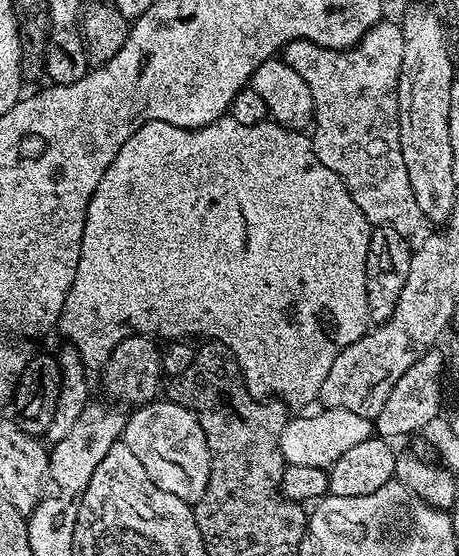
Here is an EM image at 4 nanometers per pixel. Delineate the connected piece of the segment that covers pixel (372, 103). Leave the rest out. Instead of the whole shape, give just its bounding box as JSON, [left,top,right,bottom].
[284,21,424,237]

